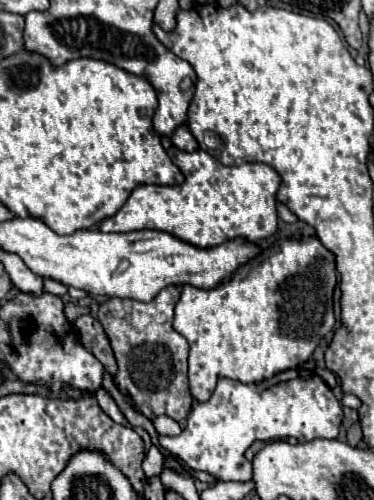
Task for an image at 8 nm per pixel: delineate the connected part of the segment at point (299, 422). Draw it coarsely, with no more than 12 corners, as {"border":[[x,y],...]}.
{"border":[[316,372],[218,380],[160,446],[218,482],[248,482],[252,442],[336,438]]}

